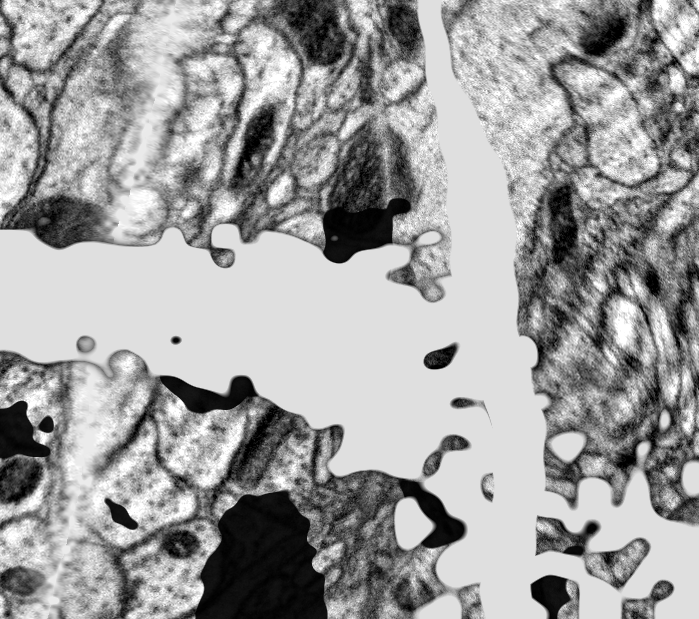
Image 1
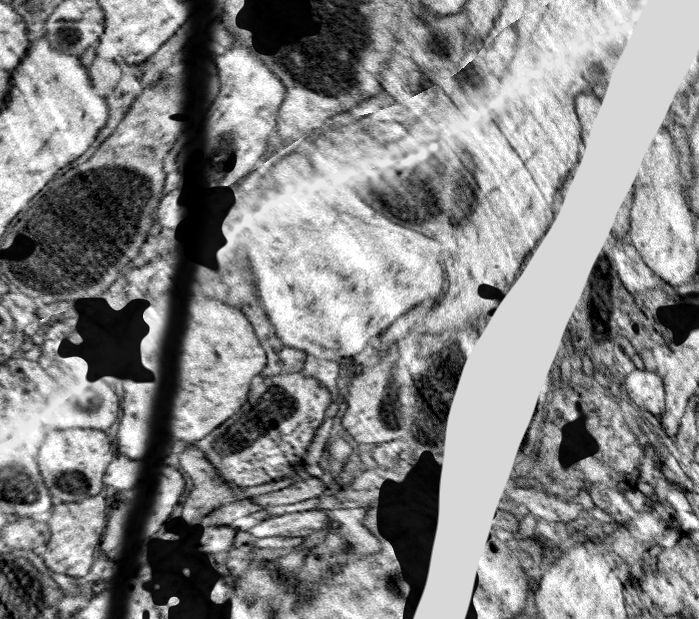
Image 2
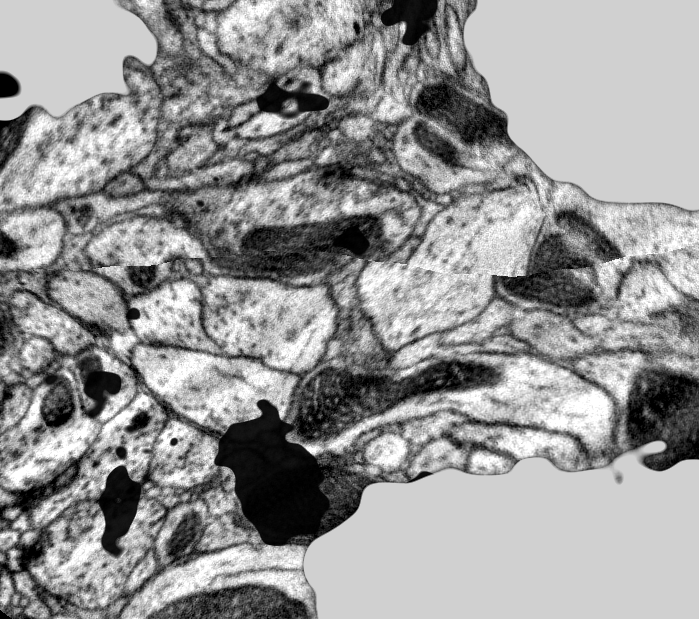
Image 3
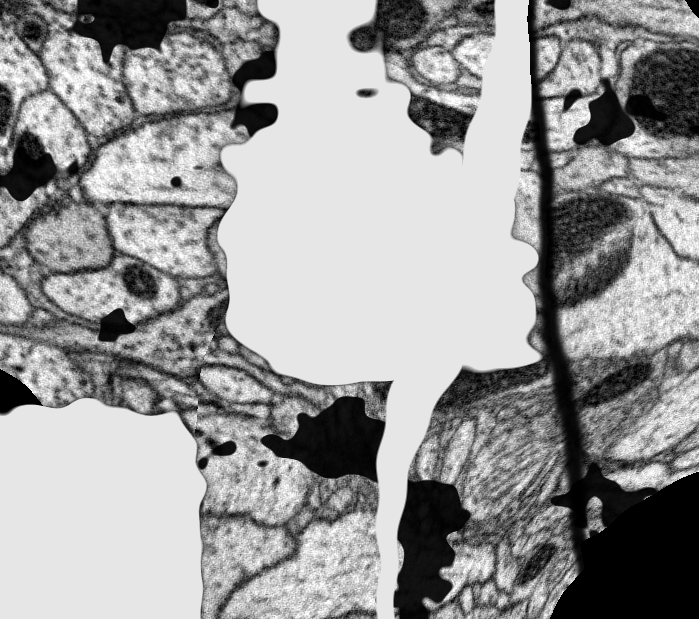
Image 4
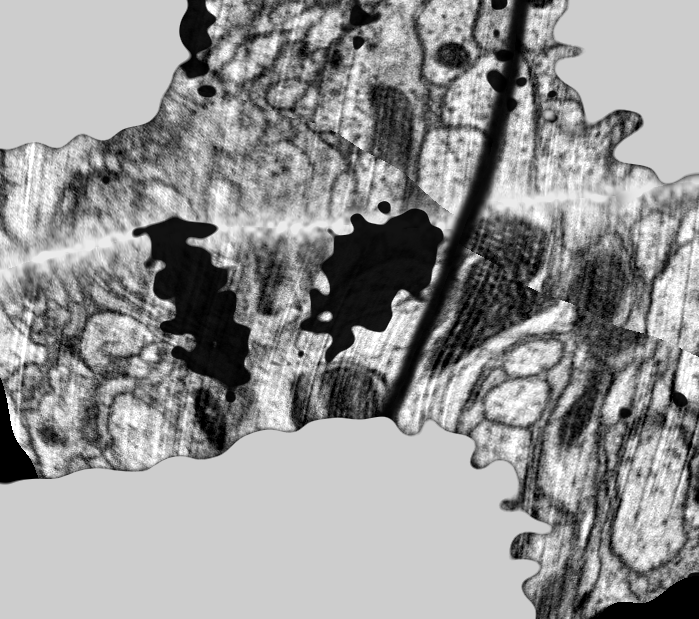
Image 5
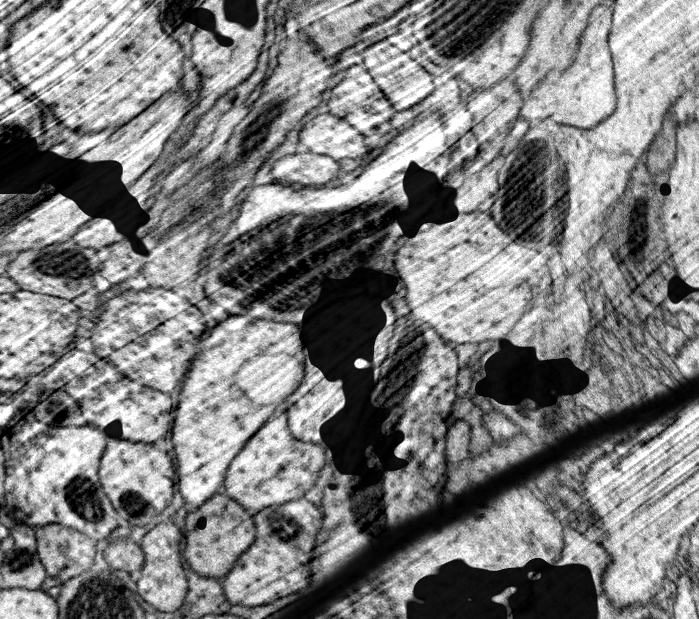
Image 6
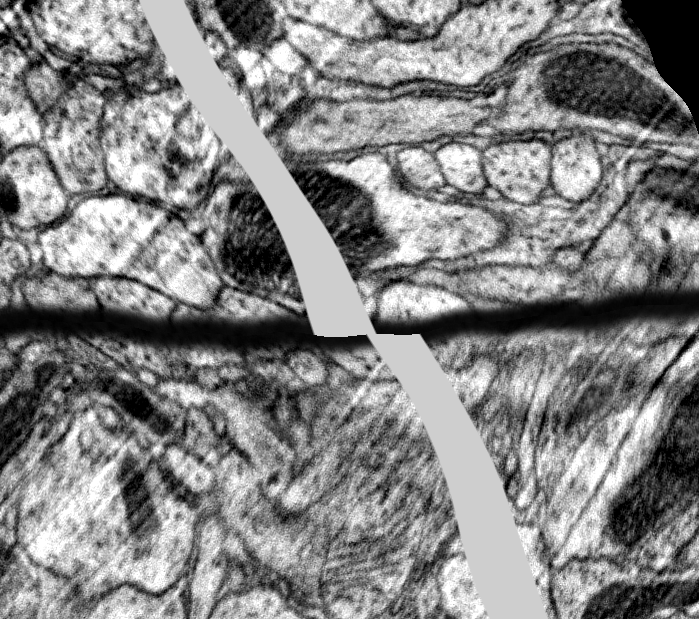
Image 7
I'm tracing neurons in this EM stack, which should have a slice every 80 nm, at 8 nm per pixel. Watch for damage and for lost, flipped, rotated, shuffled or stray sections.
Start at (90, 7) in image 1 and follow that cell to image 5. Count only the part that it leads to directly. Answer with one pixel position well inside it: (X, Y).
(648, 529)

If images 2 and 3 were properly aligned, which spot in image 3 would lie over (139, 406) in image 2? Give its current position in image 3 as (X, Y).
(176, 391)

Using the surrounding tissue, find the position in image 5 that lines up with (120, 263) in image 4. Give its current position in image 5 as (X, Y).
(475, 47)

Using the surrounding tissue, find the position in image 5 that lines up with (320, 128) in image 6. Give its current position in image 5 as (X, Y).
(527, 402)

